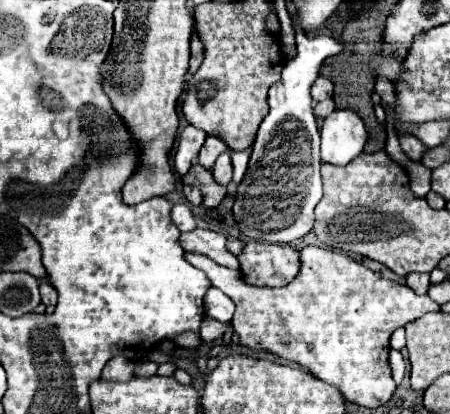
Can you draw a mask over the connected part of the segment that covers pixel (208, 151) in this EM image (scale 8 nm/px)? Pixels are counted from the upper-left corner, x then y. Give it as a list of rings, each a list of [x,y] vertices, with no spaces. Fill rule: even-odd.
[[[208,136],[206,142],[204,142],[204,146],[202,146],[202,150],[200,150],[200,164],[210,170],[210,168],[214,166],[216,158],[218,158],[224,150],[228,150],[228,146],[226,146],[220,138]]]

